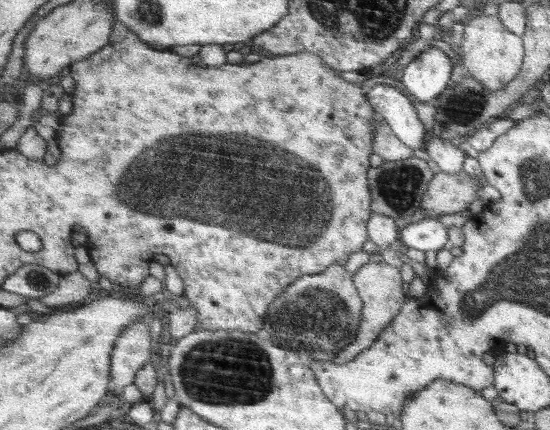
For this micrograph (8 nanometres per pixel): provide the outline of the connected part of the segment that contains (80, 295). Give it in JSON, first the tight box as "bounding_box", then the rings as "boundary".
{"bounding_box":[36,270,92,309],"boundary":[[[80,270],[78,272],[63,275],[59,289],[55,293],[44,298],[36,298],[48,307],[57,309],[60,306],[86,303],[92,298],[92,281]]]}

